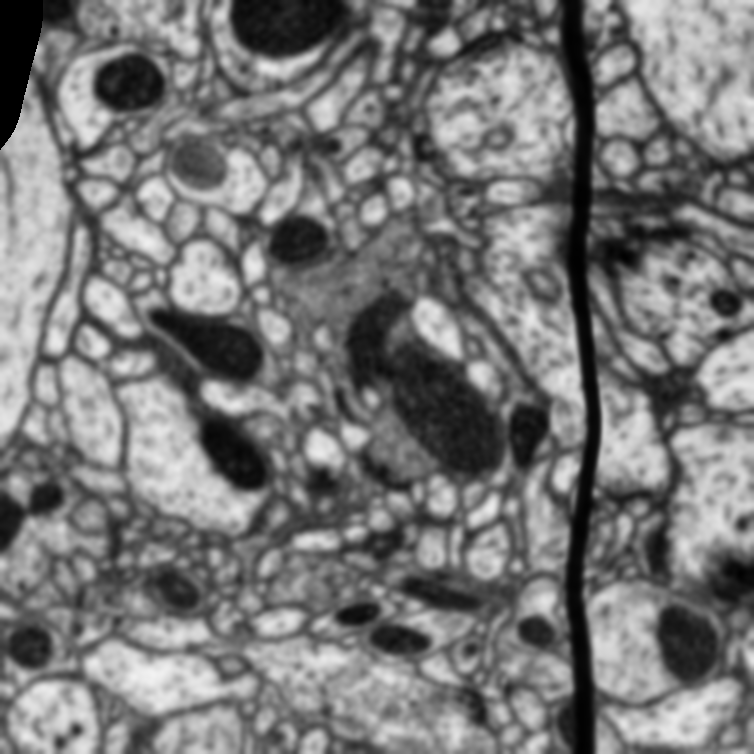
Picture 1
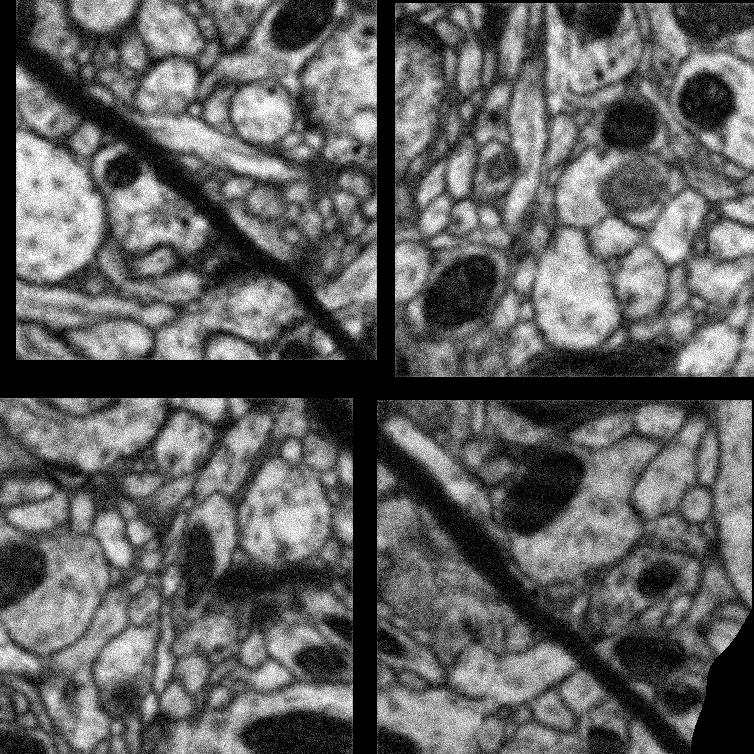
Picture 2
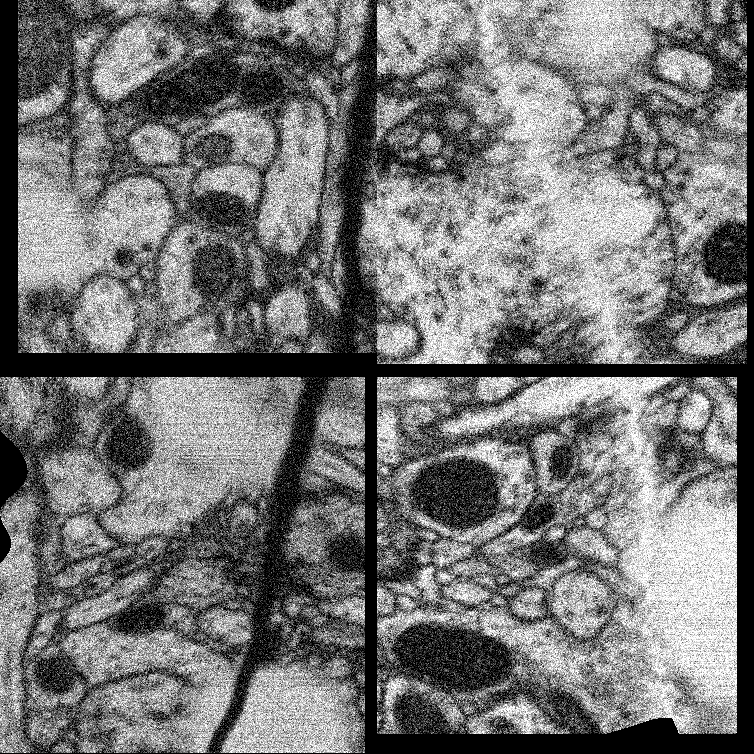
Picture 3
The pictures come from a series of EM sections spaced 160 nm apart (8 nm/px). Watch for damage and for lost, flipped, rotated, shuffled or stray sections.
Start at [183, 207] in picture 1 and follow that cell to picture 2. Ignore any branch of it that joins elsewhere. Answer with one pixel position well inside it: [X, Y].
[642, 284]

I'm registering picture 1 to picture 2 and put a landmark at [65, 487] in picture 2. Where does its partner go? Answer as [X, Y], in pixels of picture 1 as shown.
[670, 524]

